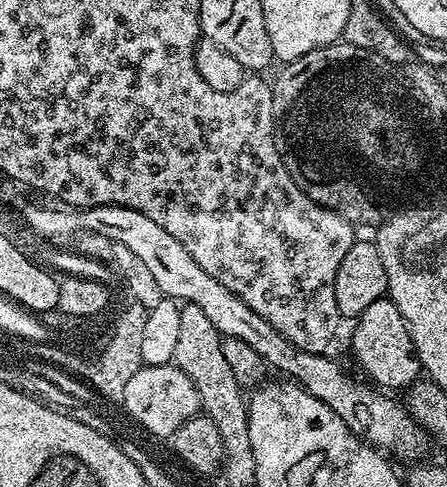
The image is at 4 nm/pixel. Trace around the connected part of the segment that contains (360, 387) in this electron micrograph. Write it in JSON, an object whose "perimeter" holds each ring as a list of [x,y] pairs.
{"perimeter":[[[121,205],[59,210],[63,211],[35,211],[32,215],[26,216],[26,221],[37,234],[43,235],[47,240],[58,240],[58,235],[74,235],[75,237],[82,232],[87,232],[101,234],[102,237],[125,245],[125,249],[130,249],[136,257],[141,257],[141,262],[148,267],[149,274],[157,280],[157,285],[161,285],[161,293],[164,297],[174,299],[180,304],[201,305],[205,317],[209,317],[209,321],[213,321],[213,329],[217,329],[220,335],[228,339],[245,341],[245,345],[249,345],[249,349],[253,349],[253,353],[257,353],[266,366],[268,363],[273,370],[283,374],[280,376],[290,377],[313,397],[317,397],[317,401],[325,401],[325,405],[329,405],[329,409],[333,409],[333,413],[337,413],[337,417],[341,417],[341,421],[345,421],[345,425],[360,439],[384,453],[390,453],[392,456],[400,455],[403,459],[409,459],[408,461],[418,460],[420,458],[418,455],[426,453],[429,436],[426,431],[416,425],[411,414],[407,412],[406,406],[400,400],[398,403],[397,400],[390,399],[387,396],[390,394],[376,389],[370,382],[358,383],[357,380],[350,379],[343,372],[342,367],[330,359],[330,354],[318,355],[317,353],[309,353],[305,349],[297,349],[297,345],[293,345],[287,337],[277,333],[277,329],[273,329],[273,325],[269,325],[269,321],[265,321],[265,317],[261,317],[261,313],[253,313],[253,309],[249,309],[249,305],[245,305],[245,301],[241,301],[241,297],[229,293],[229,289],[225,289],[225,285],[221,285],[221,281],[209,277],[209,273],[205,273],[205,269],[201,269],[201,265],[197,265],[197,261],[193,261],[193,257],[189,257],[185,245],[181,245],[181,241],[177,241],[177,237],[172,237],[168,231],[161,229],[161,225],[157,225],[157,221],[145,217],[145,213],[137,213],[137,209],[127,209]]]}

